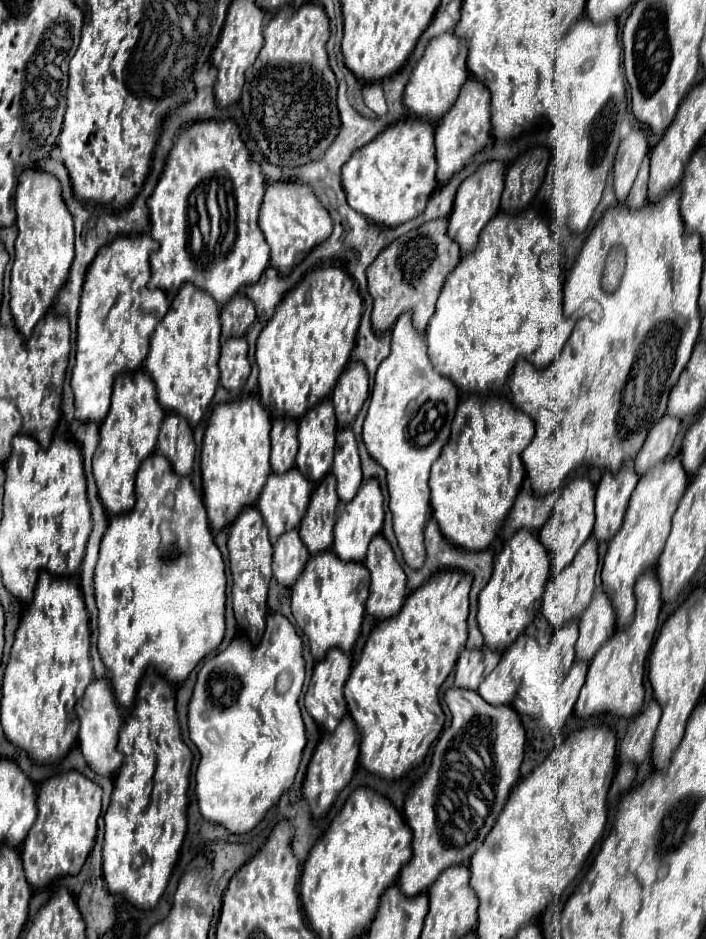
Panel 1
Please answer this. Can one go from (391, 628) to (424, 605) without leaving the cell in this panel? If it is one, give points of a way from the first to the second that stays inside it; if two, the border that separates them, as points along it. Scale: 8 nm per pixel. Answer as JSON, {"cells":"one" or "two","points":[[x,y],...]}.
{"cells":"one","points":[[393,629],[406,613],[413,611]]}

